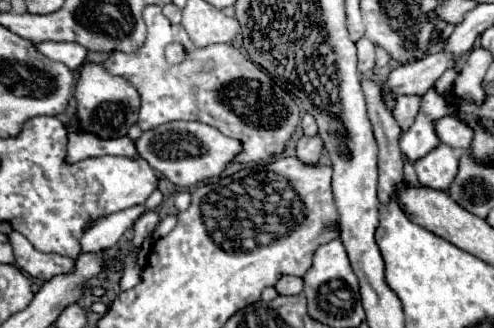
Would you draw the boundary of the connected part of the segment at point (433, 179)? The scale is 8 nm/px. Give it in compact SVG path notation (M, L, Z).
M439 144L427 156L415 162L417 178L423 186L433 190L447 190L457 176L457 154L451 146Z

